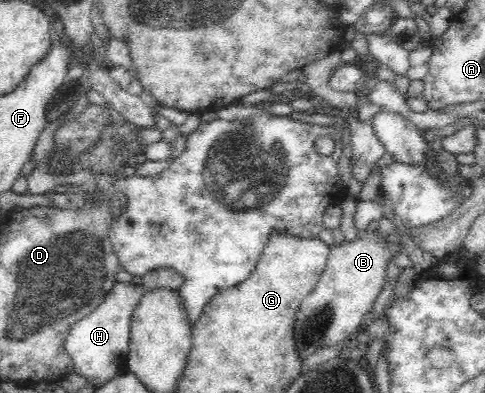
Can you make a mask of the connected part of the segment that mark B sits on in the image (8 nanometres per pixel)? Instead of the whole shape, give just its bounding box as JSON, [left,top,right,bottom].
[292,233,392,360]

